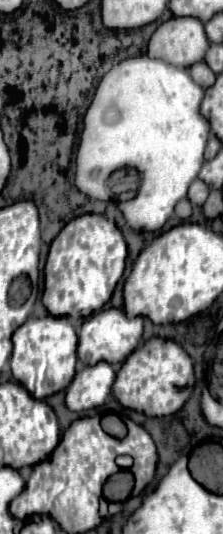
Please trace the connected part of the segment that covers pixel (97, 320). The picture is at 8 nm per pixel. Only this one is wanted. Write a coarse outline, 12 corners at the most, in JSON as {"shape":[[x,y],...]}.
{"shape":[[117,308],[87,318],[77,354],[87,366],[123,362],[139,344],[143,318]]}

